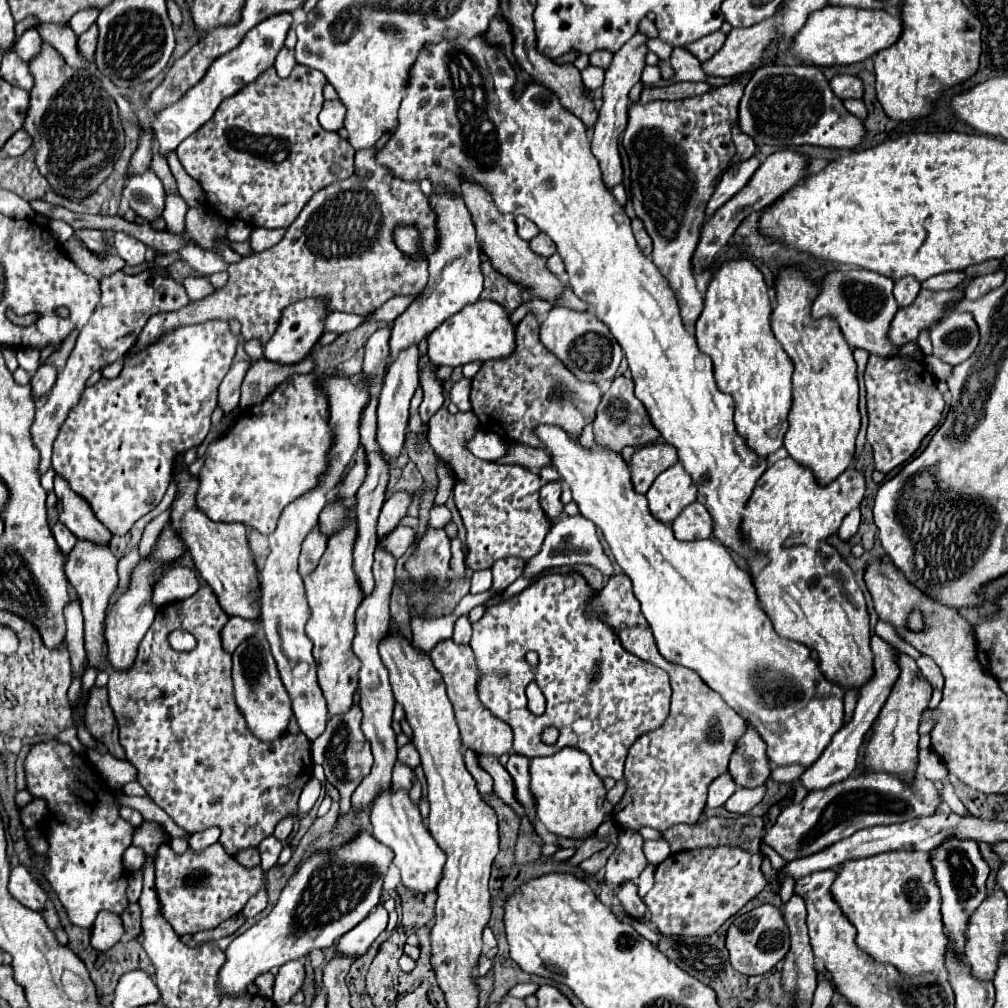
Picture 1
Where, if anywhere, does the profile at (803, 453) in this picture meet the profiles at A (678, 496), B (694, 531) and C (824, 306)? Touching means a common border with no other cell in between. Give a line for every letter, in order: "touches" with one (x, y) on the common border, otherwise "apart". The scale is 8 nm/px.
A: apart
B: apart
C: touches (829, 317)

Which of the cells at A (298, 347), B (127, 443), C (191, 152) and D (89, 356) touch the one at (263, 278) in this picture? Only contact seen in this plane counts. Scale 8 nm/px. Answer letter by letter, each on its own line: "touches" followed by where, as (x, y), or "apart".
A: touches (291, 305)
B: touches (173, 330)
C: touches (325, 187)
D: touches (147, 322)

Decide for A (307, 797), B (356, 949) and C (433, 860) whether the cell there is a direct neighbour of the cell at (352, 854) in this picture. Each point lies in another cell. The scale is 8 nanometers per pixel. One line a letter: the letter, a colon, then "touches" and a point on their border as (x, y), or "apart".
A: apart
B: touches (358, 923)
C: touches (384, 844)

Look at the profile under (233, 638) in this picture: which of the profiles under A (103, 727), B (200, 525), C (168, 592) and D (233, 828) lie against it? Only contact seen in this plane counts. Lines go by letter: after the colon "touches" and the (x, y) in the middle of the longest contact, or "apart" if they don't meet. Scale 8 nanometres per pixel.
A: apart
B: touches (243, 617)
C: apart
D: touches (220, 637)

